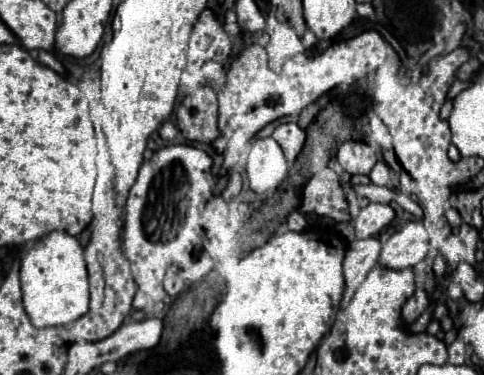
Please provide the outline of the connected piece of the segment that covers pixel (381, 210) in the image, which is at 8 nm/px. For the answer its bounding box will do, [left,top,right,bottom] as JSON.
[354,203,394,239]

